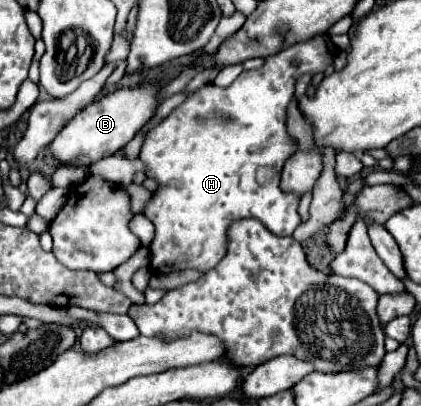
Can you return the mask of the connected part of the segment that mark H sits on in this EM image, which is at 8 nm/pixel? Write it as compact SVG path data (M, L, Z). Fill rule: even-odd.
M328 34L316 36L308 42L294 44L270 58L258 70L242 72L228 88L206 84L188 96L170 116L154 126L140 150L140 160L146 164L146 176L156 178L160 188L148 202L144 214L156 226L156 238L150 246L150 268L158 274L174 270L202 270L208 272L226 256L228 228L236 220L256 218L276 236L292 236L300 224L298 202L294 194L284 194L278 186L286 160L296 152L296 140L286 130L286 110L294 98L296 80L302 74L324 72L336 56L338 48L332 44ZM260 166L274 168L272 178L266 184L258 184L256 172Z

